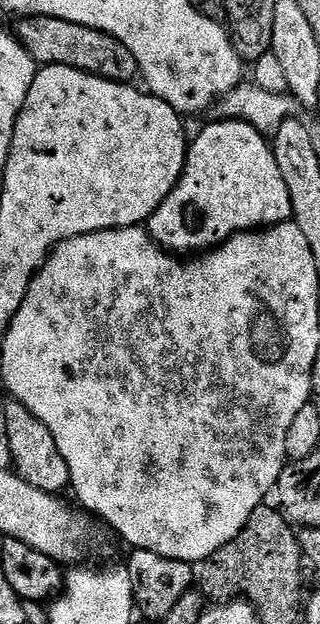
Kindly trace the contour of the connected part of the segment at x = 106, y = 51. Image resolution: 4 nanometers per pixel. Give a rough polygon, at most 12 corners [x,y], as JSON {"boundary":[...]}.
{"boundary":[[51,16],[17,22],[39,65],[134,82],[132,50],[107,32]]}

